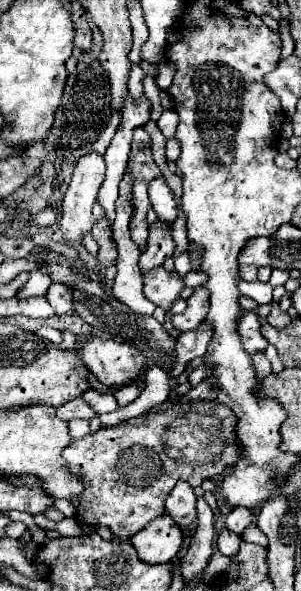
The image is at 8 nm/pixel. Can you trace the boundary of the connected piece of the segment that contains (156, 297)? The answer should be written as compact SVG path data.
M162 267L142 271L142 279L144 279L144 295L164 311L170 311L172 303L180 297L180 291L184 287L178 275L168 273Z

